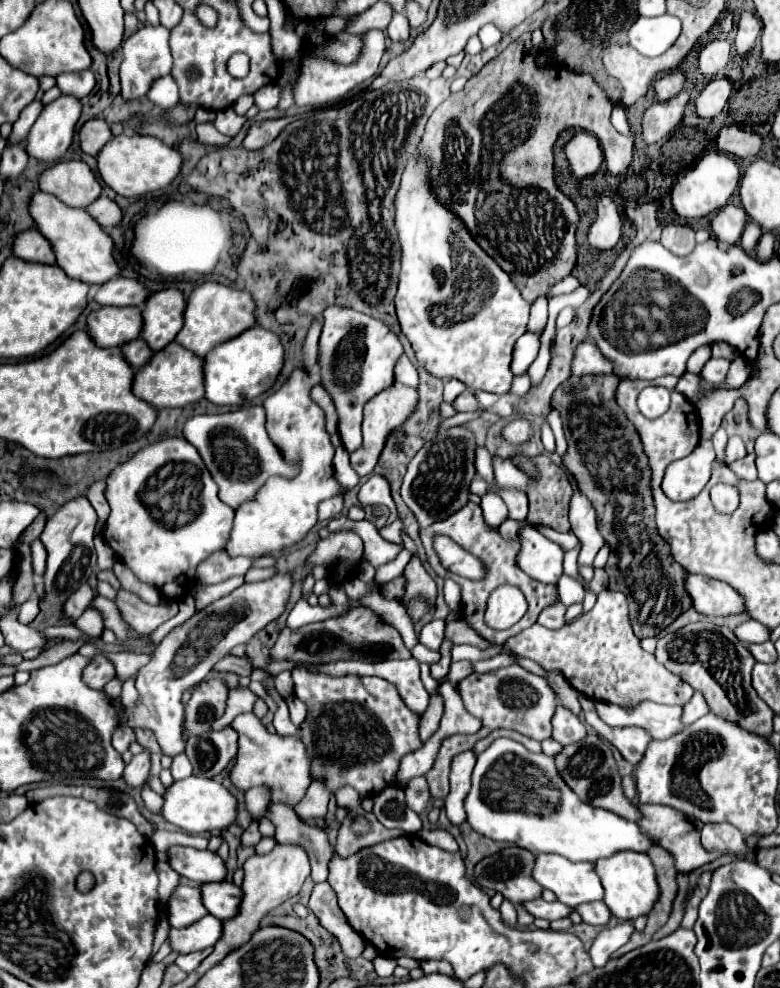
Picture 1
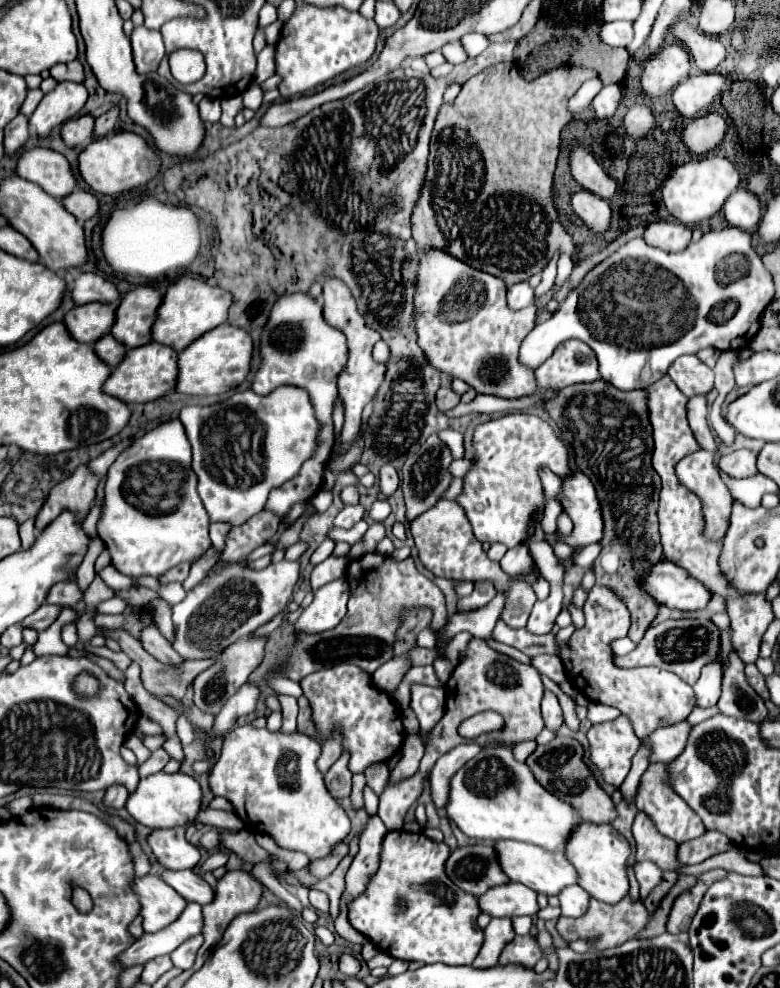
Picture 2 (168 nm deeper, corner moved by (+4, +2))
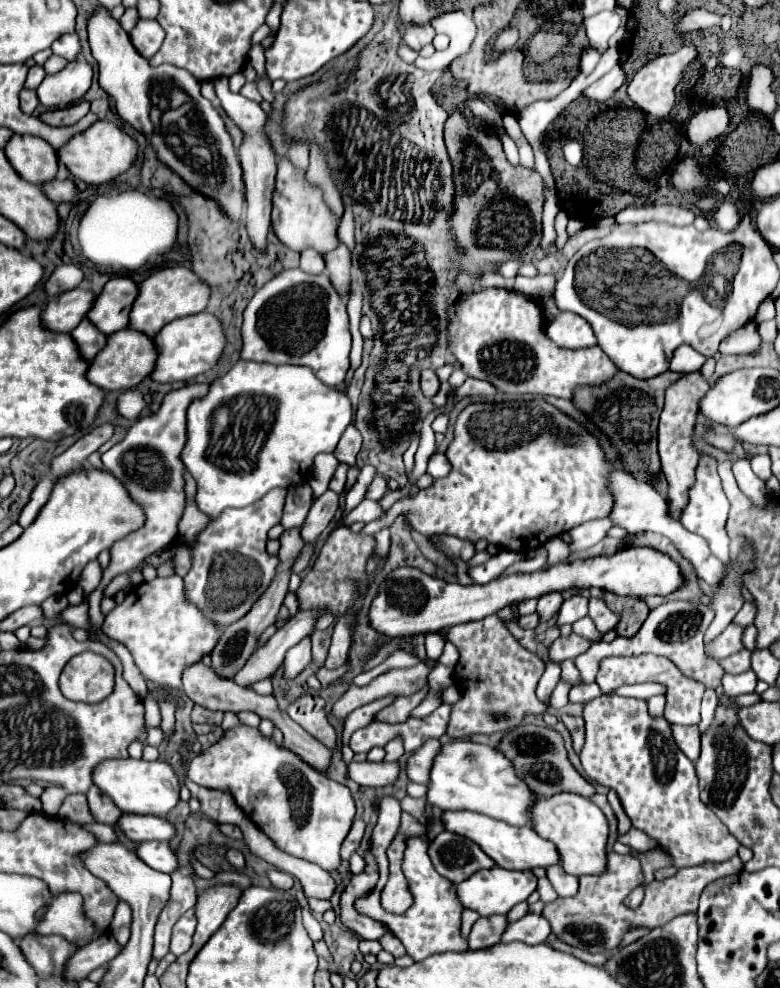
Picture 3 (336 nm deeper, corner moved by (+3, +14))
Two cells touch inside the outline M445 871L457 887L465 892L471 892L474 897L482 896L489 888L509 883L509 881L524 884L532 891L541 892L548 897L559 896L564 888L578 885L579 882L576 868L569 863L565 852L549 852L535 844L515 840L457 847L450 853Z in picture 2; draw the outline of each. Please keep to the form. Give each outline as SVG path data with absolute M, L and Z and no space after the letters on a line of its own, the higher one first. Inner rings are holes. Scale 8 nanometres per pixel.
M500 840L492 844L498 861L509 881L519 882L536 893L541 892L546 896L559 896L567 886L578 885L579 877L576 868L573 868L566 858L565 852L549 852L535 844L517 842L515 840Z
M490 843L457 847L445 865L449 879L474 897L484 895L489 888L509 883L503 872L498 853Z

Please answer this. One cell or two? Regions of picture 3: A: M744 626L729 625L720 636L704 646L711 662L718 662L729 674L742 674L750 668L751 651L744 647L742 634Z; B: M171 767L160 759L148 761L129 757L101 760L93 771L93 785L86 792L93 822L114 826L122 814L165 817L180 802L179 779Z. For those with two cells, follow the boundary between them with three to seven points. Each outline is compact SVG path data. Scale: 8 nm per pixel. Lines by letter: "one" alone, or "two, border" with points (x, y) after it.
A: two, border (744, 647), (730, 655), (717, 661)
B: two, border (93, 785), (98, 787), (122, 813)

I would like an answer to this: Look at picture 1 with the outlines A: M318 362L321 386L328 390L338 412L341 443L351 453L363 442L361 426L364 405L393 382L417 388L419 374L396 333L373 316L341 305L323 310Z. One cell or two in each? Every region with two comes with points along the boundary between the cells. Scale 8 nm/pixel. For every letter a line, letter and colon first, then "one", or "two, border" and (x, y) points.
A: two, border (403, 352), (393, 365), (393, 378), (395, 380)

